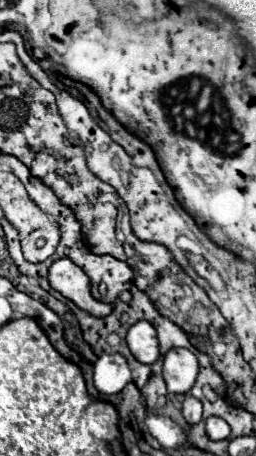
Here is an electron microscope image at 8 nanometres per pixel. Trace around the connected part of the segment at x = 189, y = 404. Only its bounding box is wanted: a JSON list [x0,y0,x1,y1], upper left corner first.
[182,394,202,424]

